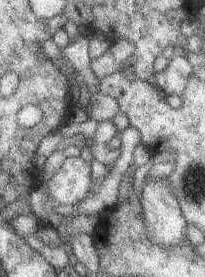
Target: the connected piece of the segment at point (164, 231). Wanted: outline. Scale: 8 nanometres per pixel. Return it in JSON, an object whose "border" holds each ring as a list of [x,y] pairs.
{"border":[[[167,179],[148,180],[141,196],[147,238],[161,248],[171,248],[187,240],[185,218]]]}

